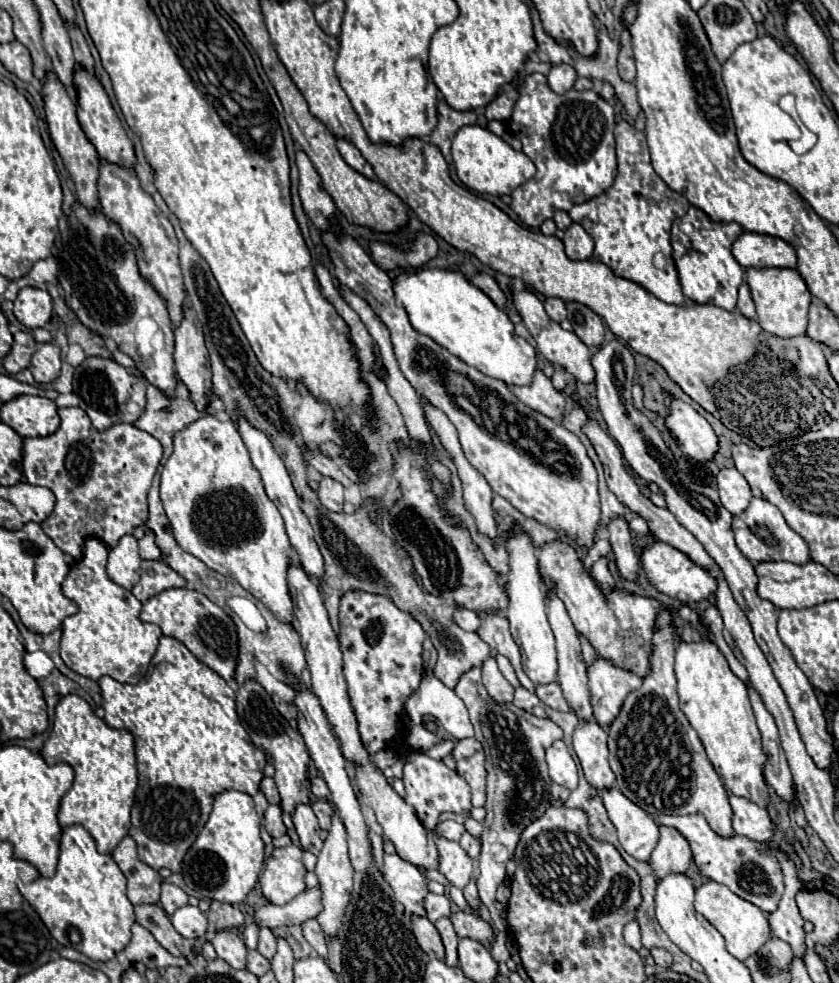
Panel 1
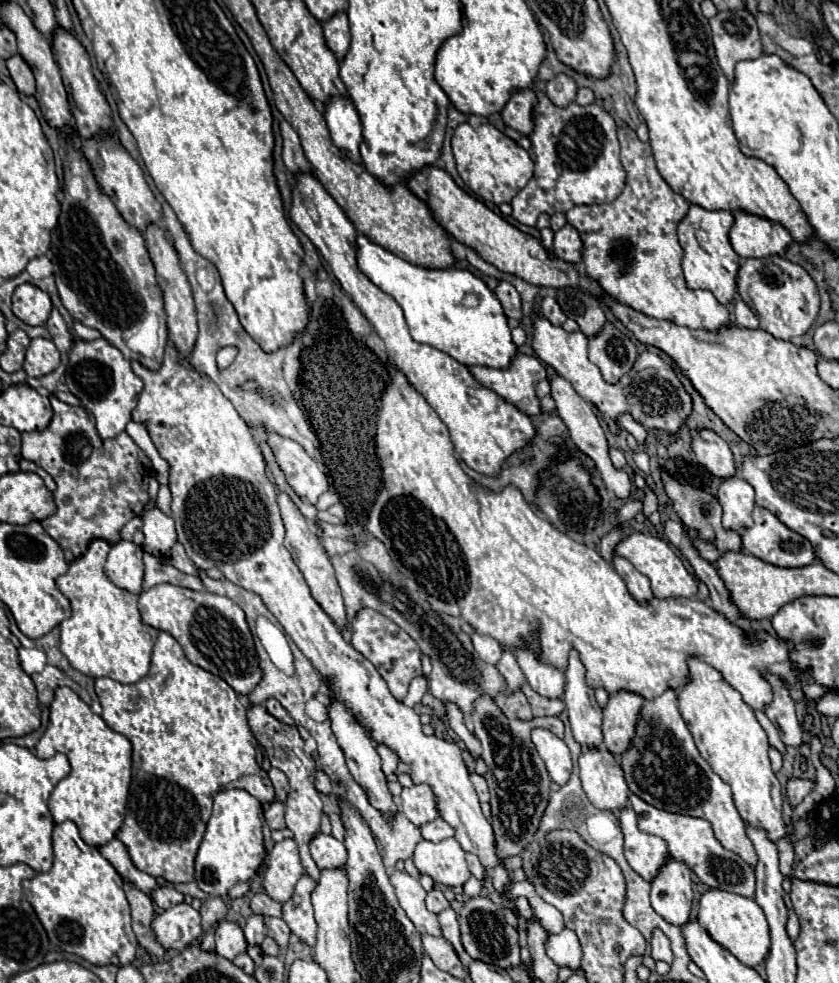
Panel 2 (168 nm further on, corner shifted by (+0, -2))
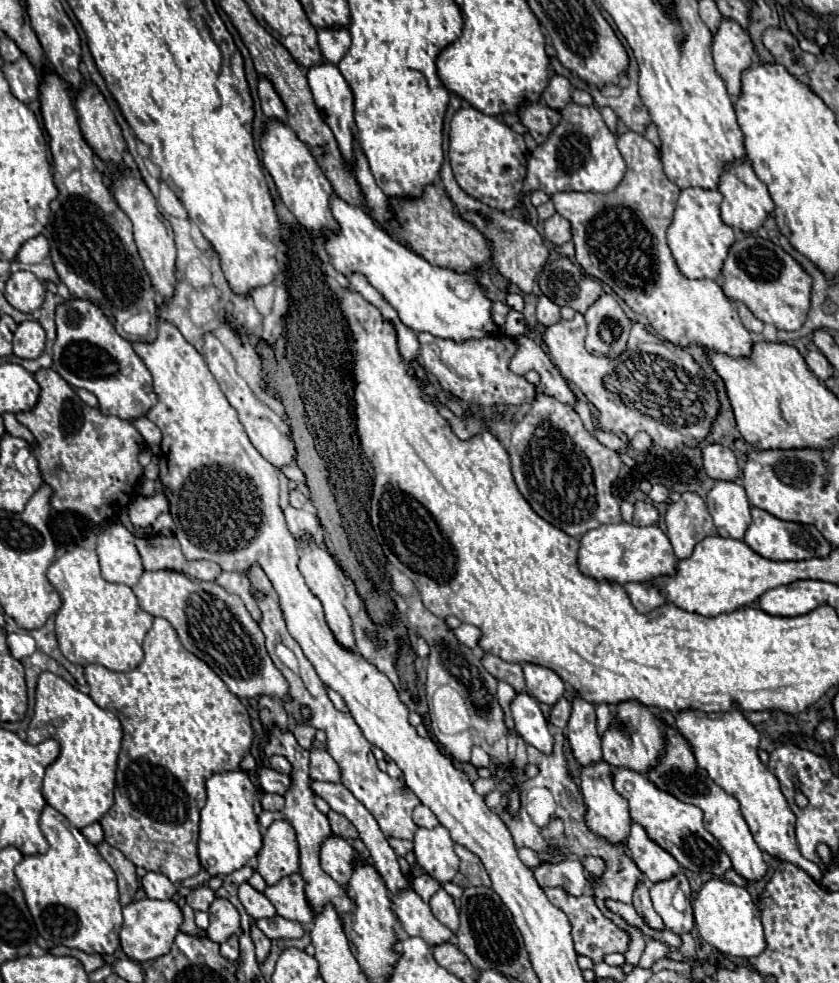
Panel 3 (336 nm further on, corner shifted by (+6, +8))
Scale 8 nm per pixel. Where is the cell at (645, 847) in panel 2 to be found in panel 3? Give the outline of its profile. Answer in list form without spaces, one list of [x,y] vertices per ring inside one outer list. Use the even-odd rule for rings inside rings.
[[[636,822],[630,824],[626,850],[632,862],[642,870],[642,874],[650,882],[668,880],[670,876],[680,872],[680,864],[664,848],[660,848],[654,840],[650,840],[646,830]]]

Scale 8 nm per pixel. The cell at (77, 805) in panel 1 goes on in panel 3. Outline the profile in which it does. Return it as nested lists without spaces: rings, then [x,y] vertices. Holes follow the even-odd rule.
[[[42,672],[36,688],[34,718],[28,726],[28,742],[60,742],[60,756],[46,768],[42,796],[46,804],[64,814],[78,830],[100,822],[114,804],[114,774],[122,742],[122,726],[114,712],[102,710],[90,696],[76,690],[62,676]]]

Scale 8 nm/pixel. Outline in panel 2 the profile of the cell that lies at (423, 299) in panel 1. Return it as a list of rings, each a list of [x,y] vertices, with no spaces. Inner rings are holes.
[[[358,234],[356,244],[358,268],[382,292],[390,294],[398,302],[416,342],[430,344],[466,366],[478,364],[490,368],[506,368],[510,364],[512,356],[516,354],[516,346],[512,342],[504,310],[484,280],[466,270],[428,270],[414,266],[362,234]],[[470,296],[474,296],[476,302],[464,304],[464,298]]]

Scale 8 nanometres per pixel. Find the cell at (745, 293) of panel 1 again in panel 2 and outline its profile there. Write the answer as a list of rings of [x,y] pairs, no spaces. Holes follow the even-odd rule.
[[[742,300],[736,302],[734,322],[736,322],[738,328],[752,328],[752,330],[758,328],[758,316],[756,316],[756,314],[754,314]]]

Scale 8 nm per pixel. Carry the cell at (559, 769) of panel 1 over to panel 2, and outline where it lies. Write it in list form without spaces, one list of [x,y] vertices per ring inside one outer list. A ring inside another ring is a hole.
[[[534,728],[532,744],[536,746],[538,754],[542,756],[546,770],[550,772],[550,778],[560,786],[566,784],[570,778],[570,772],[572,772],[572,758],[570,758],[570,750],[564,744],[564,740],[554,736],[550,730]]]

